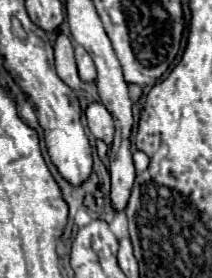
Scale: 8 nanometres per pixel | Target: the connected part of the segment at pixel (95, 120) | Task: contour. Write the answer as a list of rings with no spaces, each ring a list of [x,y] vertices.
[[[98,101],[90,103],[90,107],[86,109],[86,119],[88,119],[88,127],[90,127],[92,135],[96,139],[102,139],[110,147],[112,139],[114,139],[114,121],[112,121],[108,109]]]

